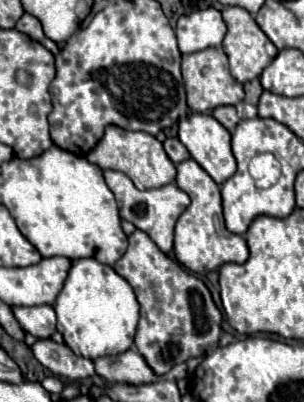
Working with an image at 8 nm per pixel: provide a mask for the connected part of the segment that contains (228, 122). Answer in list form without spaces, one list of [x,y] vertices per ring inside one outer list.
[[[226,105],[226,107],[216,107],[216,109],[212,111],[212,117],[218,119],[230,133],[234,131],[234,127],[236,127],[238,121],[240,121],[238,115],[236,115],[236,109],[234,109],[234,107],[228,107],[228,105]]]

